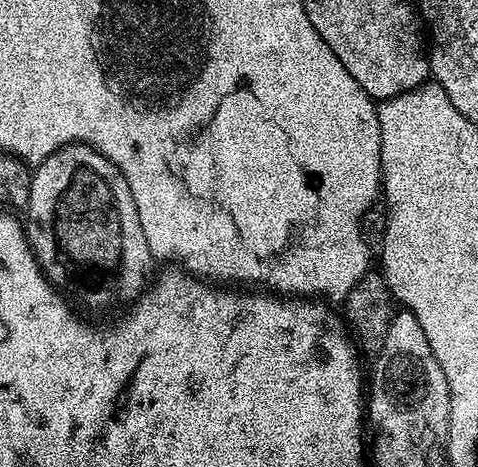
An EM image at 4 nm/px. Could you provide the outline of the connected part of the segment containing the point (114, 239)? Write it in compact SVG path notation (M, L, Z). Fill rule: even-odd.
M87 143L64 145L33 168L30 196L24 208L24 226L42 274L75 304L83 303L90 311L125 308L146 290L151 278L152 256L144 229L140 229L140 213L136 213L132 189L128 189L124 173Z

